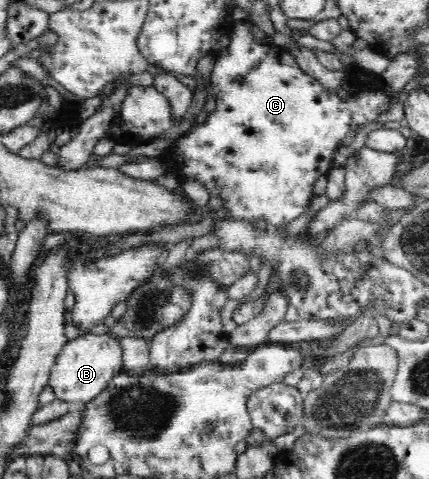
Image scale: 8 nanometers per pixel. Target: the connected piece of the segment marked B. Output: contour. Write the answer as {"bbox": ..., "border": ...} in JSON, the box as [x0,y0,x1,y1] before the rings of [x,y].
{"bbox":[49,329,123,407],"border":[[[98,329],[67,341],[58,353],[49,376],[49,384],[59,401],[65,402],[70,407],[83,406],[93,402],[94,398],[108,386],[108,382],[122,369],[123,352],[118,341],[105,330]]]}

